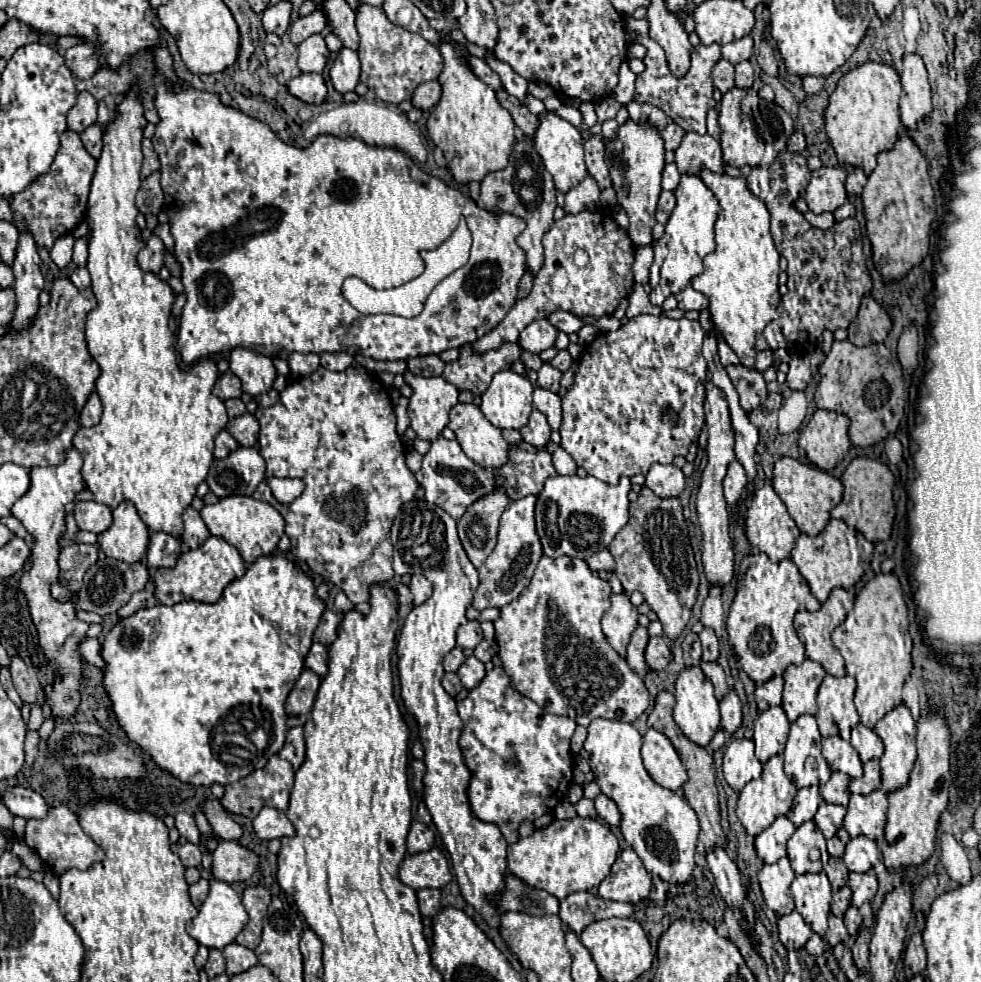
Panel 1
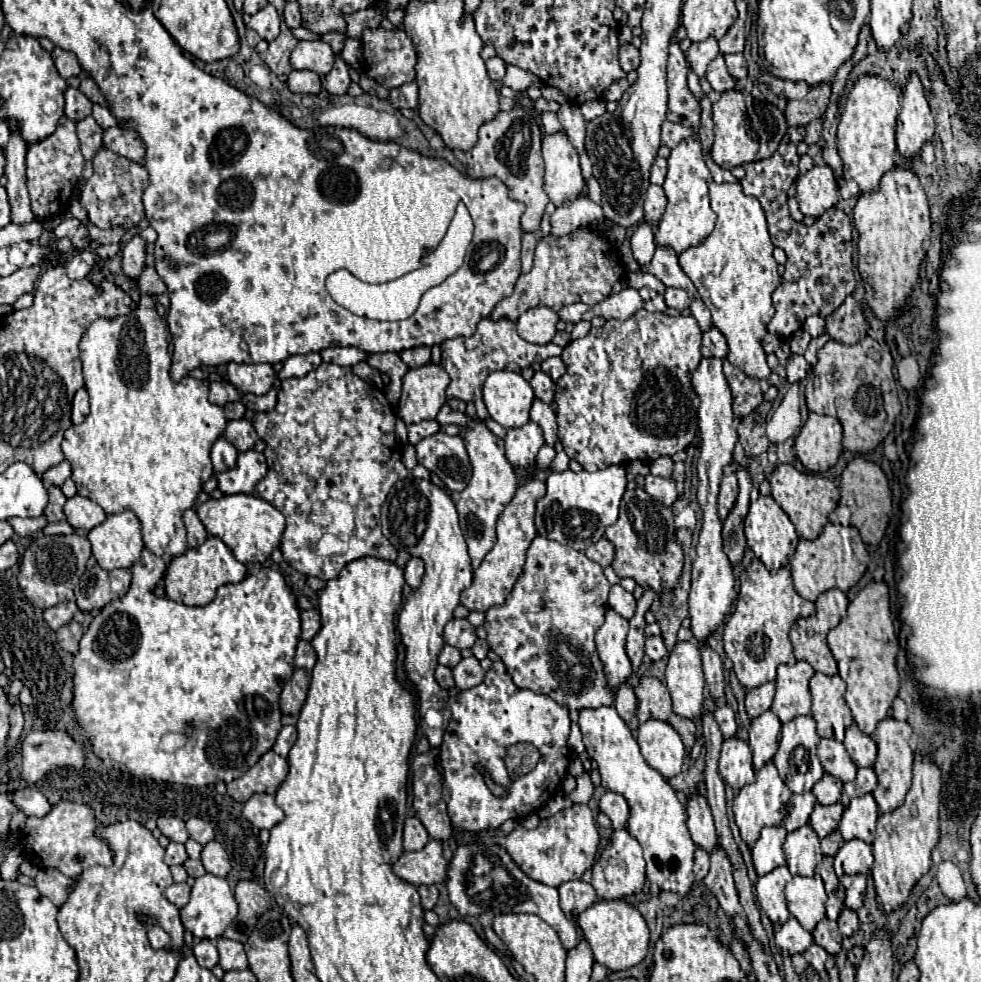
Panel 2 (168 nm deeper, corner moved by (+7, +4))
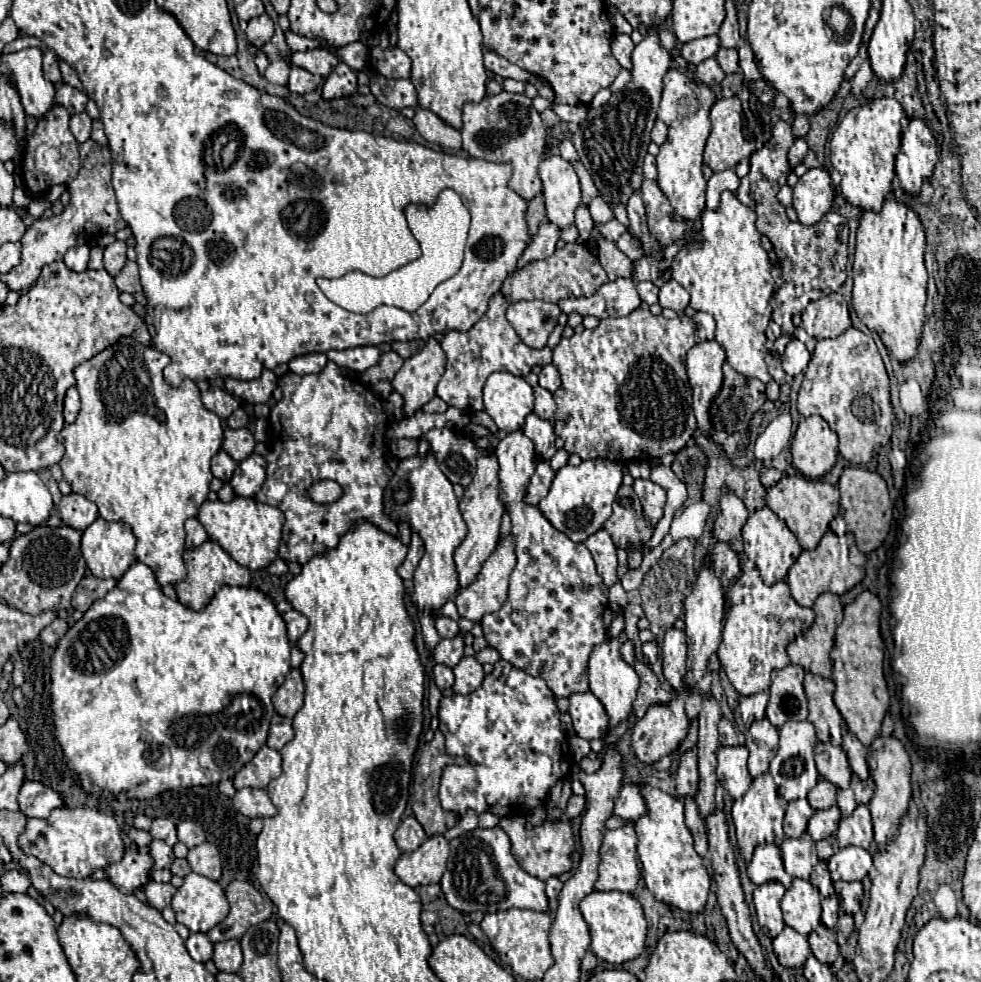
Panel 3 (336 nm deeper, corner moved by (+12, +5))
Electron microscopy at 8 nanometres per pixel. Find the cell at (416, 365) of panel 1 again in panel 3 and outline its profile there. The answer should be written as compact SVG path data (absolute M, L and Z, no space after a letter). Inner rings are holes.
M417 340L412 343L399 343L399 341L395 341L395 343L391 343L391 349L395 351L395 353L399 353L399 357L401 359L409 359L415 351L420 350L425 345L425 341Z

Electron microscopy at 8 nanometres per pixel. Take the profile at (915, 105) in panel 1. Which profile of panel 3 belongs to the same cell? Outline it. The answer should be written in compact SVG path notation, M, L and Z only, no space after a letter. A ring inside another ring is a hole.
M909 119L909 125L903 129L901 147L895 161L895 171L901 183L901 189L913 195L919 195L921 181L931 177L933 165L937 161L937 141L923 119Z

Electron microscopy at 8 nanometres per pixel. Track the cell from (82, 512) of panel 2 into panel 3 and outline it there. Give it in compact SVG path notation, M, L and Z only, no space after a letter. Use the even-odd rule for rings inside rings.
M77 493L65 495L61 499L57 511L59 511L63 525L79 529L79 531L85 531L99 517L97 505L89 499L85 499L83 495L77 495Z

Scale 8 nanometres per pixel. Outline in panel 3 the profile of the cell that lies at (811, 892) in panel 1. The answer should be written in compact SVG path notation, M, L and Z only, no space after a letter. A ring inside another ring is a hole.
M793 879L781 899L783 919L801 935L809 935L821 923L821 895L805 879Z

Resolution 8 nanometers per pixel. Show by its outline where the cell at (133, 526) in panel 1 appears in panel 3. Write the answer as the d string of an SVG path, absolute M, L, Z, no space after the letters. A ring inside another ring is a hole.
M95 519L81 539L81 553L99 579L119 579L135 561L135 535L125 523Z

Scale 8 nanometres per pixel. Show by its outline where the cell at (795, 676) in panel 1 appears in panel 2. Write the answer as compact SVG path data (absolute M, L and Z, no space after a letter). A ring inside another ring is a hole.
M796 662L794 666L778 666L776 696L772 702L772 712L780 722L790 722L796 716L810 714L810 690L808 680L814 674L808 662Z

